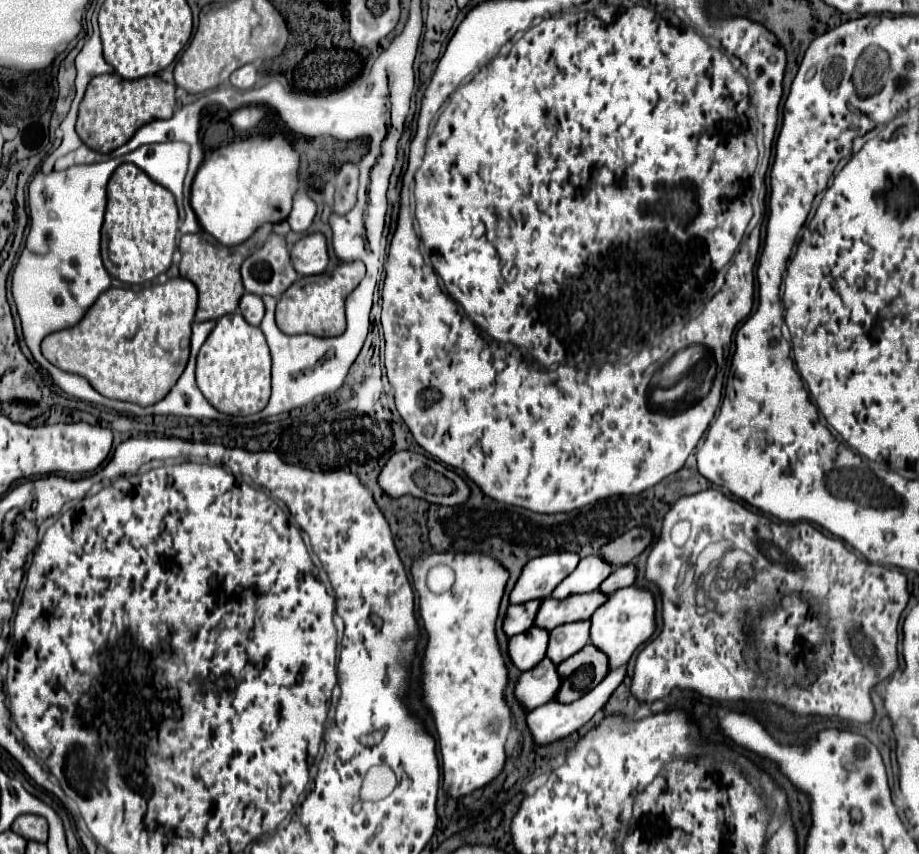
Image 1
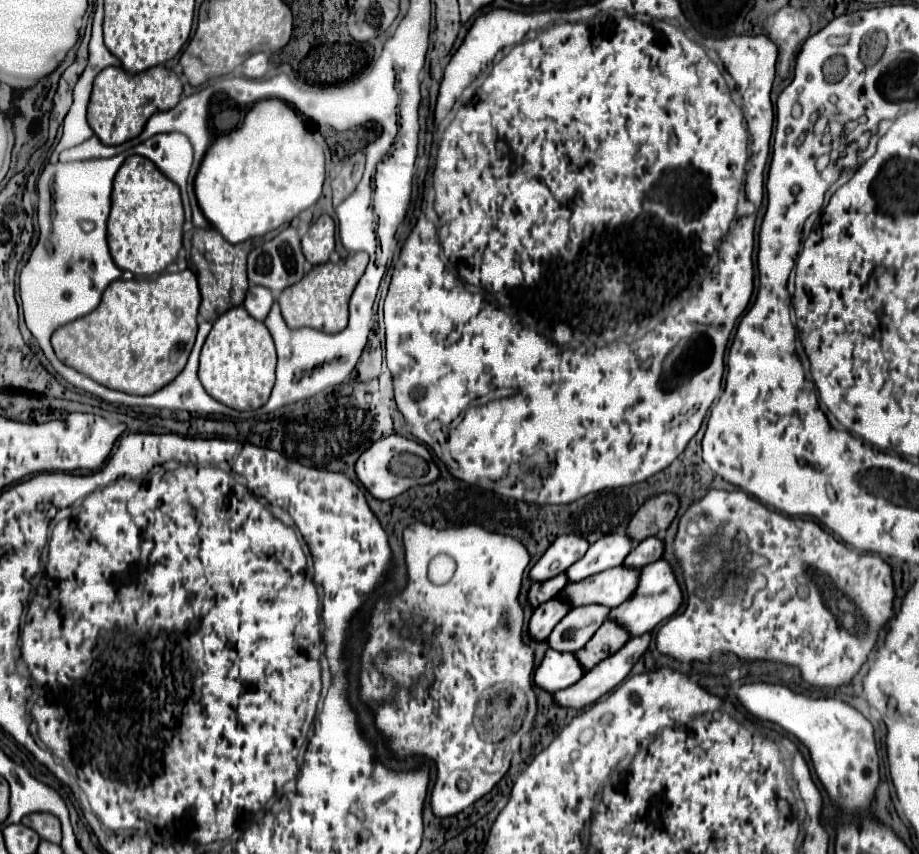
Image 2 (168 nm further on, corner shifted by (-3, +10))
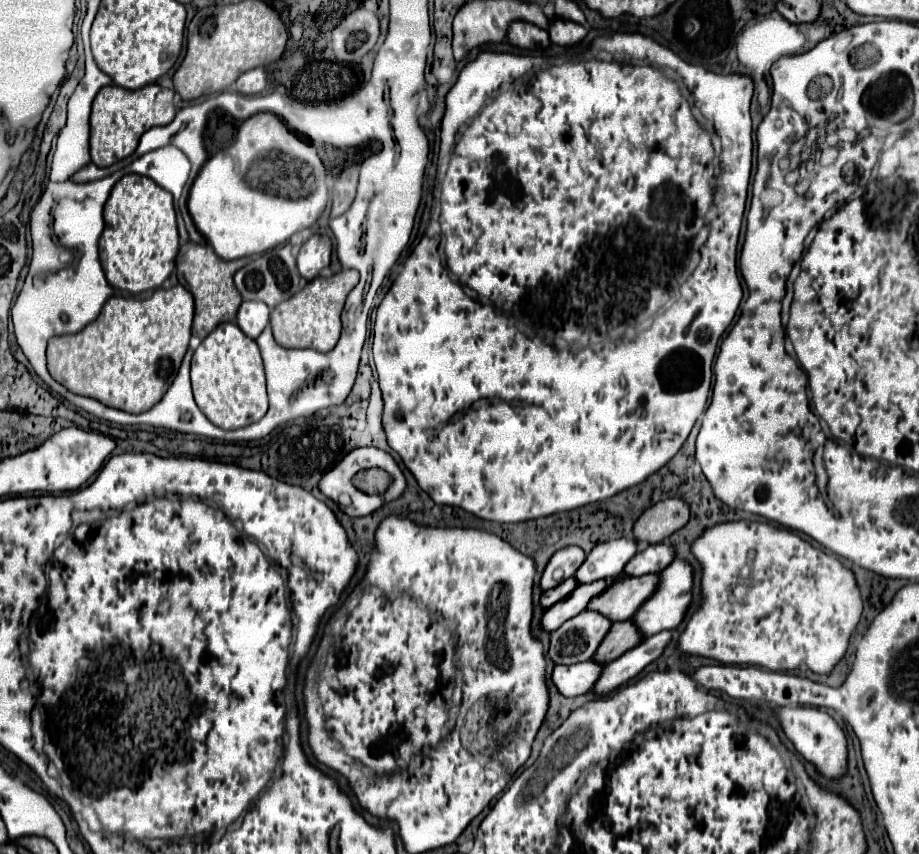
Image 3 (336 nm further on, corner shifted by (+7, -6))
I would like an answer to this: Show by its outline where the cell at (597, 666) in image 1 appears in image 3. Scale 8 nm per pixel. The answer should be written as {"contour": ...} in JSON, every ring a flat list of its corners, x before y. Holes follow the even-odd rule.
{"contour":[[630,620,614,622,612,628,610,628,610,632,604,636,602,644,594,652,592,660,598,662,598,664,608,664,608,662,620,658,620,654,628,652,636,644,640,644,640,640,642,638,640,638,636,626]]}

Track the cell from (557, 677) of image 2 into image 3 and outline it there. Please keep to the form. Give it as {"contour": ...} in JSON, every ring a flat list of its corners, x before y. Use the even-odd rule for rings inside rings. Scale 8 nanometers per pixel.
{"contour":[[592,660,574,664,574,666,554,666,552,682,562,696,574,698,574,696,586,694,598,680,600,672,602,672,602,666]]}

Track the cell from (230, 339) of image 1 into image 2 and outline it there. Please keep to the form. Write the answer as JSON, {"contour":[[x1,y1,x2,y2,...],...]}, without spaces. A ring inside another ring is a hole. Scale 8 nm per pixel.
{"contour":[[244,306,230,308,214,324,200,354,200,380,204,390,234,410,258,410,274,386,276,350,264,322,254,320]]}

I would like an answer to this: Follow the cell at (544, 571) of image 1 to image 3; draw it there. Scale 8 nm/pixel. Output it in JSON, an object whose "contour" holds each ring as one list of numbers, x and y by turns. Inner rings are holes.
{"contour":[[568,546,568,548,558,550,550,558,550,562,548,562,548,566,540,578,540,588,550,590,550,588,558,586,562,580,574,576,574,572,580,568,584,558,586,558,586,554,578,546]]}

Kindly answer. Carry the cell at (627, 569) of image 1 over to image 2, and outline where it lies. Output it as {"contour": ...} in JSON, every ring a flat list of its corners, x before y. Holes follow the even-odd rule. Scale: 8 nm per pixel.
{"contour":[[656,536,652,538,646,538,642,542,638,542,632,552,628,554,628,558,624,560,626,566,630,568,644,568,646,564,652,564,656,560,660,560,664,554,664,542]]}

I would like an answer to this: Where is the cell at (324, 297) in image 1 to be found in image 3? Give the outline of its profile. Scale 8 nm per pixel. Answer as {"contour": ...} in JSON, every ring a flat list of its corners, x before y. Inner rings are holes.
{"contour":[[342,270,332,278,310,280,296,296,288,302,278,304,270,314,270,326,274,340,284,348,312,348,318,352,328,352,336,346,340,338,340,312,344,308,348,292,358,284,356,270]]}

